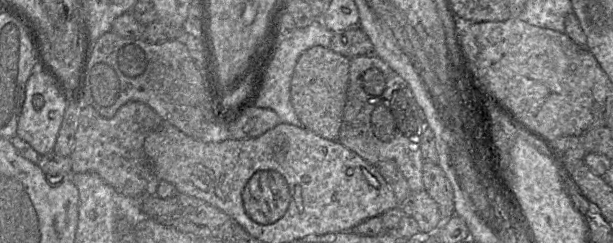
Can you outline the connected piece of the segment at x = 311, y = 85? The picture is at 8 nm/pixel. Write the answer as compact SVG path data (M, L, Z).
M314 46L297 60L290 84L291 103L303 127L330 141L338 141L349 80L350 58L330 48Z

